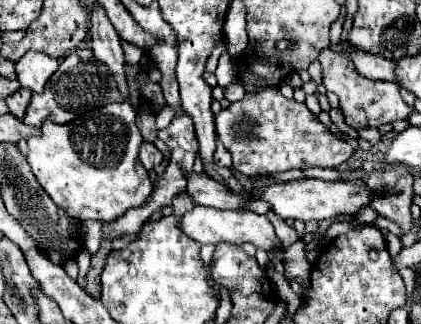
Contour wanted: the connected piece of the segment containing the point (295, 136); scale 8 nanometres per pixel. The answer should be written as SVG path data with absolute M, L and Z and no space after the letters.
M264 88L256 94L246 94L242 100L232 102L228 108L216 114L216 136L224 144L224 148L232 154L232 170L244 176L260 176L274 174L284 170L306 170L306 168L334 168L346 162L352 156L352 146L342 138L336 138L330 130L322 126L322 122L306 108L304 102L288 100L282 96L278 88Z

